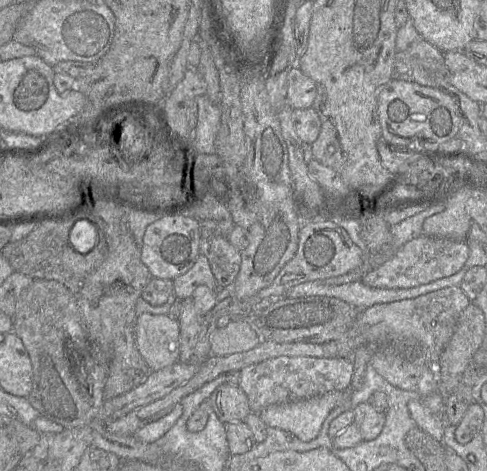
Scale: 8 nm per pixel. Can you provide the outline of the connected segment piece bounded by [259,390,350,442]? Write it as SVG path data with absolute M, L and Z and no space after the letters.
M331 391L309 399L276 404L259 413L267 427L289 431L302 441L317 437L328 414L347 403L350 391Z

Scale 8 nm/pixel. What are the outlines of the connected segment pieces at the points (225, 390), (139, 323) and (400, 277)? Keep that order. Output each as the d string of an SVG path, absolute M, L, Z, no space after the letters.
M220 385L208 401L219 420L225 425L245 422L251 413L247 396L239 385Z
M143 313L136 319L136 346L151 369L158 371L179 361L180 327L169 315Z
M420 235L399 248L384 264L368 271L362 282L373 288L413 288L449 277L457 273L469 257L470 249L467 240Z

